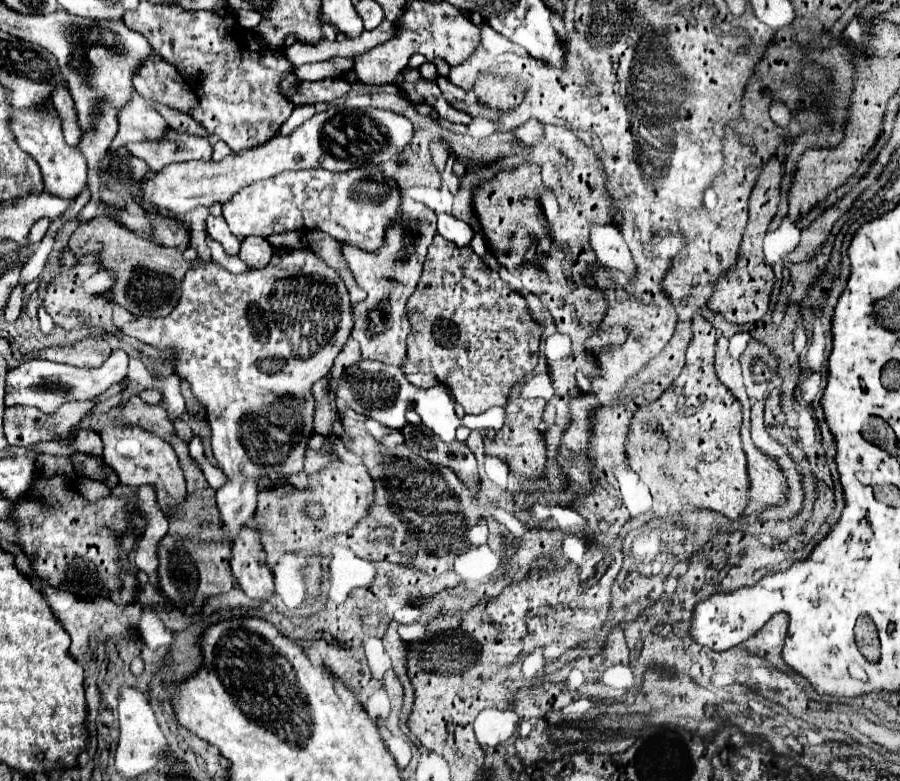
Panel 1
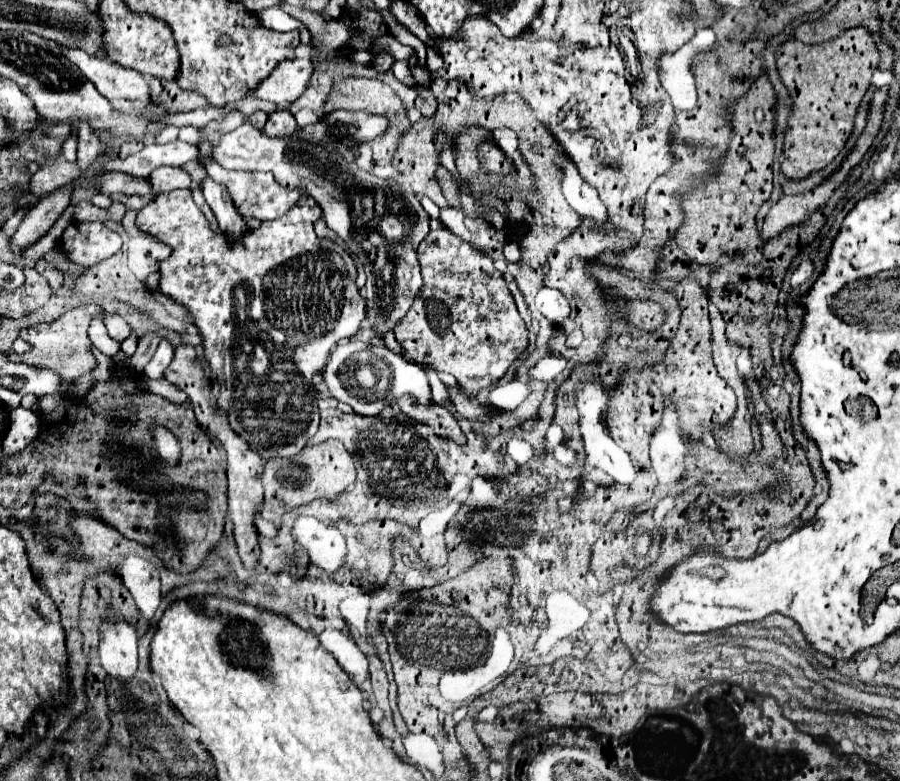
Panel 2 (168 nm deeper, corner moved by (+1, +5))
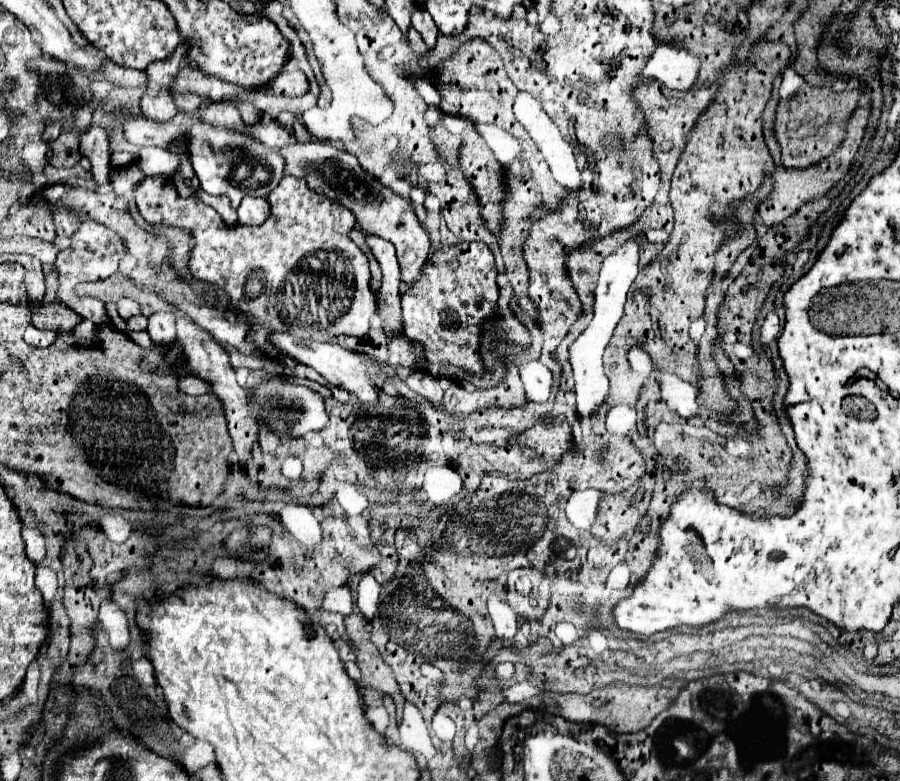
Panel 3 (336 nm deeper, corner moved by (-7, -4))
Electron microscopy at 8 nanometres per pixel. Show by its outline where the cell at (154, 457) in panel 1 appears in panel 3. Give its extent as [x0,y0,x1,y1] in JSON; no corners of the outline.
[149,312,175,344]

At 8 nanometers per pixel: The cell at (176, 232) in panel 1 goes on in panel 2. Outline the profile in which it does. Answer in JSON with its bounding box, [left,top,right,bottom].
[137,189,365,459]

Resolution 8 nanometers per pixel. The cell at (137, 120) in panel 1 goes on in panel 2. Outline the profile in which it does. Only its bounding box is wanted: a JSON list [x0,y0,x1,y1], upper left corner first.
[59,45,149,111]

